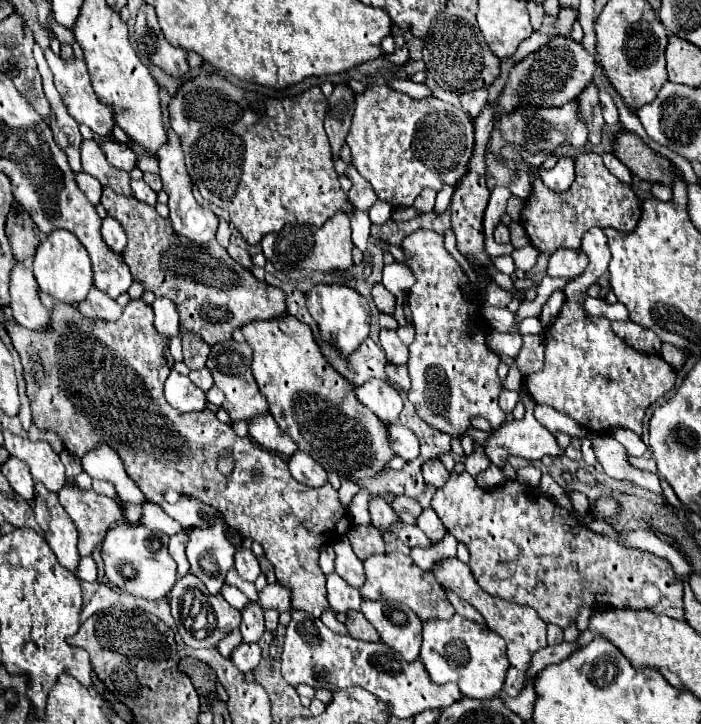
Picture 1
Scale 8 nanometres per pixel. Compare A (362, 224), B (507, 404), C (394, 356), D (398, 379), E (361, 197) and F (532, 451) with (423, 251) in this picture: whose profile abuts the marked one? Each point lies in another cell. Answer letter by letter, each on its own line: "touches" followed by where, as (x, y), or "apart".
A: apart
B: touches (498, 404)
C: touches (408, 355)
D: touches (409, 376)
E: apart
F: touches (499, 427)

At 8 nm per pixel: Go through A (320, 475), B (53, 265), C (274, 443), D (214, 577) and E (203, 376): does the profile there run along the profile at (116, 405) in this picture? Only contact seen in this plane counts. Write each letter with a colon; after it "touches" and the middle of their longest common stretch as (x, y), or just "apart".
A: touches (302, 482)
B: touches (65, 302)
C: touches (262, 446)
D: touches (223, 517)
E: apart

